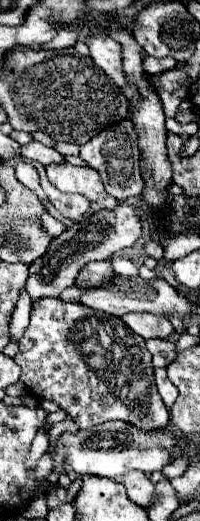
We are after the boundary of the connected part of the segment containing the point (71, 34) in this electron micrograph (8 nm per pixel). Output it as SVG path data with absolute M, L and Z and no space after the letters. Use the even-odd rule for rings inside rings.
M60 28L58 34L56 34L56 38L52 38L52 42L48 42L44 48L48 48L48 50L68 48L68 46L74 46L76 38L78 38L78 36L76 36L74 30L70 30L70 28Z

